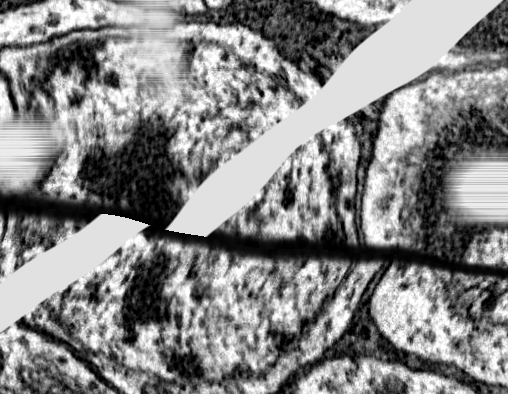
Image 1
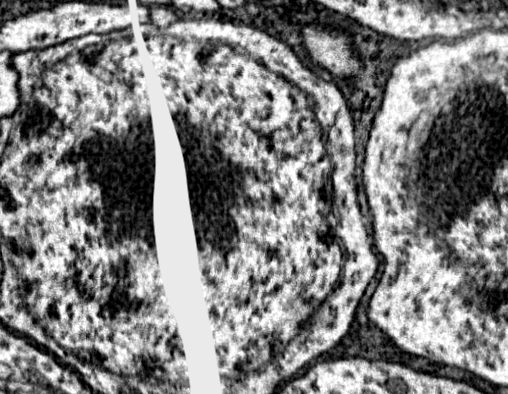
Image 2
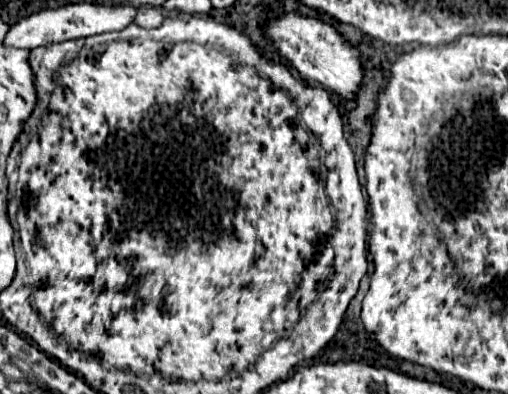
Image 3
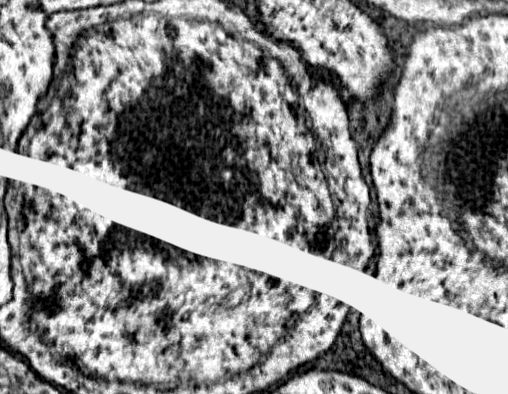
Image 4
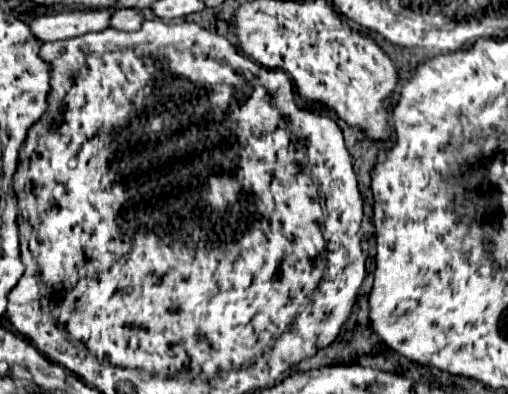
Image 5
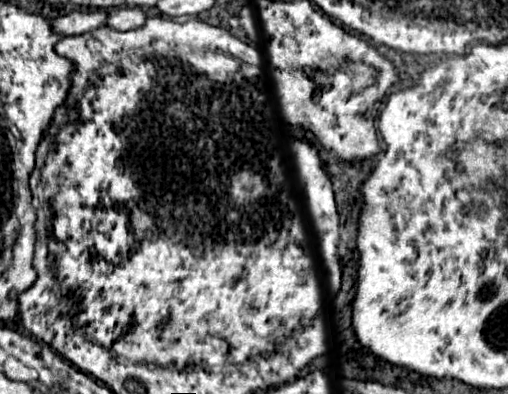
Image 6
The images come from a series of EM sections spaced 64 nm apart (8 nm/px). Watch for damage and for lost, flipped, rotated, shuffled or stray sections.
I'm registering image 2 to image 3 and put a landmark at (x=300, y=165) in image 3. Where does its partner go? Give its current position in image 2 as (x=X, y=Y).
(x=304, y=164)

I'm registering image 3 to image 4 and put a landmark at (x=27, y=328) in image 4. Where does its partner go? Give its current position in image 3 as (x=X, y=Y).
(x=34, y=310)

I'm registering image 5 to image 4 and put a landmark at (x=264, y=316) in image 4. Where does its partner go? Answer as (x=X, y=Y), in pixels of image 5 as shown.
(x=266, y=310)

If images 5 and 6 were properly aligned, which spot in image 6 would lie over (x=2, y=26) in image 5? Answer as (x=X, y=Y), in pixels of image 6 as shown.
(x=11, y=24)

